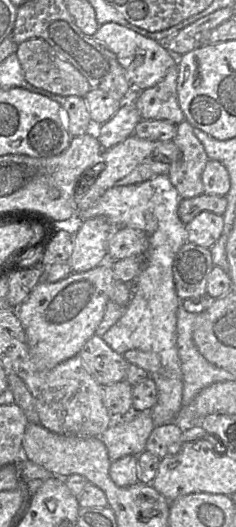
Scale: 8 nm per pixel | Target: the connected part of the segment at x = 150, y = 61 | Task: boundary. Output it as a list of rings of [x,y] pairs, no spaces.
[[[114,22],[99,25],[93,37],[115,54],[126,71],[133,90],[138,92],[156,85],[165,76],[169,67],[177,64],[178,57],[174,56],[164,43],[146,38]]]

